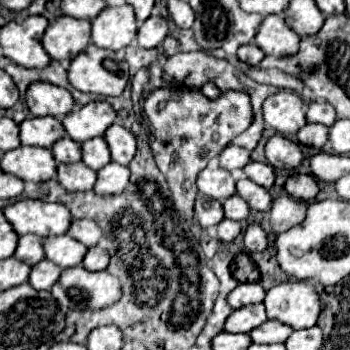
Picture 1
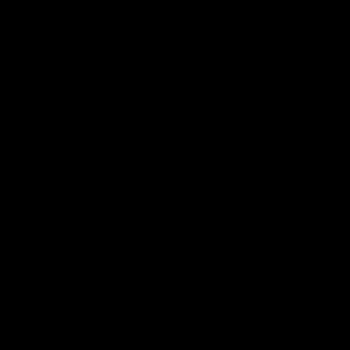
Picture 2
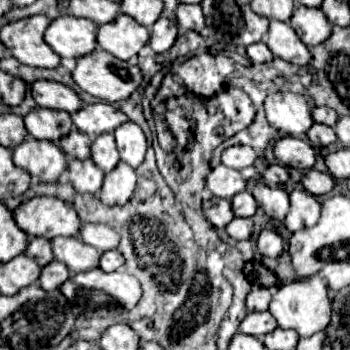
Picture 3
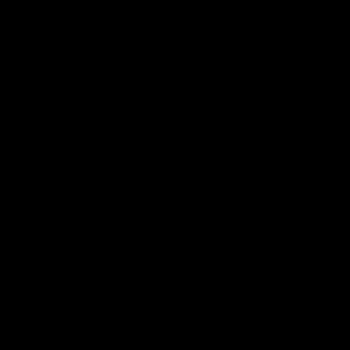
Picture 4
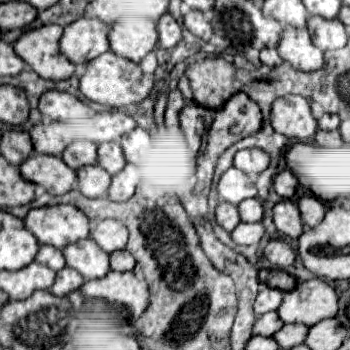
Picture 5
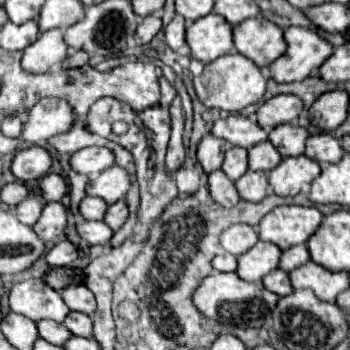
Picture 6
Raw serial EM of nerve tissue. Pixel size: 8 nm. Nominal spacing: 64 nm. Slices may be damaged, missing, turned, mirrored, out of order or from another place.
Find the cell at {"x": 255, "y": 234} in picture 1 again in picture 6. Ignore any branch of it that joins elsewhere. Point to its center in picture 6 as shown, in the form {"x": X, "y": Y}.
{"x": 63, "y": 252}

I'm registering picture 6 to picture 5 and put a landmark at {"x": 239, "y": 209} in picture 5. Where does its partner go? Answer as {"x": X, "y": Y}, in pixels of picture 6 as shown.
{"x": 109, "y": 206}

